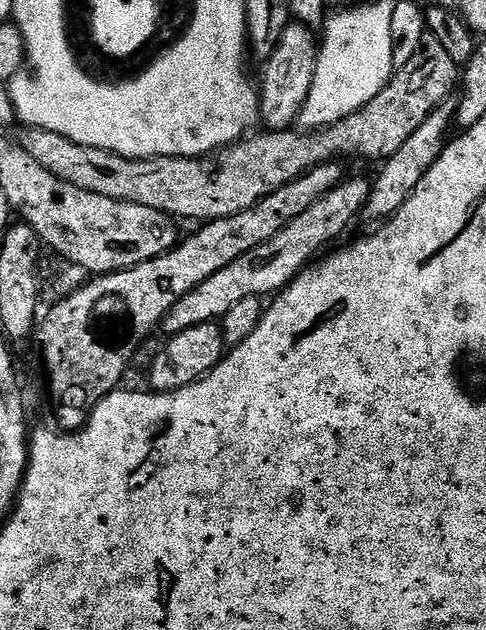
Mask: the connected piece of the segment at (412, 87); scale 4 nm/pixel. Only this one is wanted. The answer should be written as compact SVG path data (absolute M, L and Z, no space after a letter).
M427 33L422 39L420 48L416 48L416 56L408 60L408 64L397 67L384 89L366 105L365 110L352 116L344 116L331 126L310 128L306 134L297 134L297 129L276 130L273 132L255 133L247 136L232 146L223 146L204 158L125 158L111 150L92 148L84 144L76 144L68 140L68 136L60 136L56 132L48 132L39 126L30 126L20 135L23 148L36 160L52 172L60 180L68 184L76 184L76 188L84 188L84 192L97 192L100 196L112 196L112 200L124 200L128 204L144 204L144 208L156 208L169 214L175 220L181 218L202 218L203 223L213 222L216 218L236 216L248 208L252 208L260 200L264 200L272 192L295 182L301 174L306 174L325 162L347 160L346 158L371 158L375 164L400 152L400 147L407 142L408 136L428 120L430 113L441 102L447 101L450 94L455 93L460 82L460 68L448 56L444 44L436 40L436 36Z

